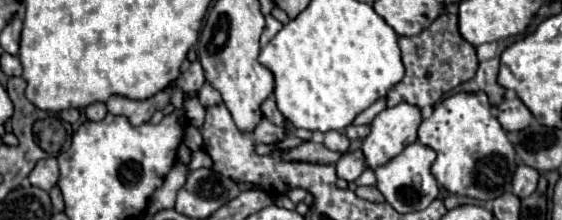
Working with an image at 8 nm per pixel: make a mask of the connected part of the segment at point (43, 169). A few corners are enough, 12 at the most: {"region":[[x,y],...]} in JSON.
{"region":[[55,157],[41,159],[29,173],[31,185],[49,191],[59,179]]}

